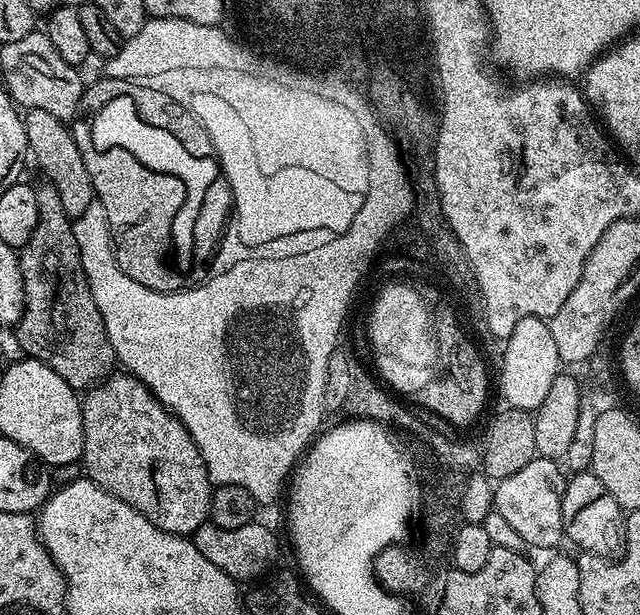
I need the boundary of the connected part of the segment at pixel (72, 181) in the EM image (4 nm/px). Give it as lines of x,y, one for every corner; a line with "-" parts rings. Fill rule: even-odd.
28,109
23,117
23,126
27,136
27,148
33,154
33,157
35,153
35,161
39,164
40,171
47,176
44,178
50,185
57,187
57,195
61,197
61,207
65,207
68,217
72,219
79,217
81,211
85,211
85,207
89,207
89,203
96,200
96,195
95,188
89,183
89,171
85,167
85,159
77,147
75,134
69,128
68,122
57,119
57,115
49,115
49,111

